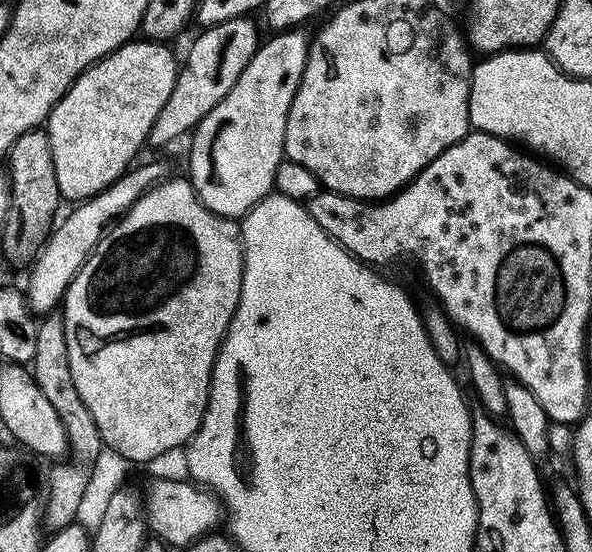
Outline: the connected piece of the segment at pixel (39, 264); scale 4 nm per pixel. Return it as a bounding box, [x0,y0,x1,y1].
[27,164,170,315]

